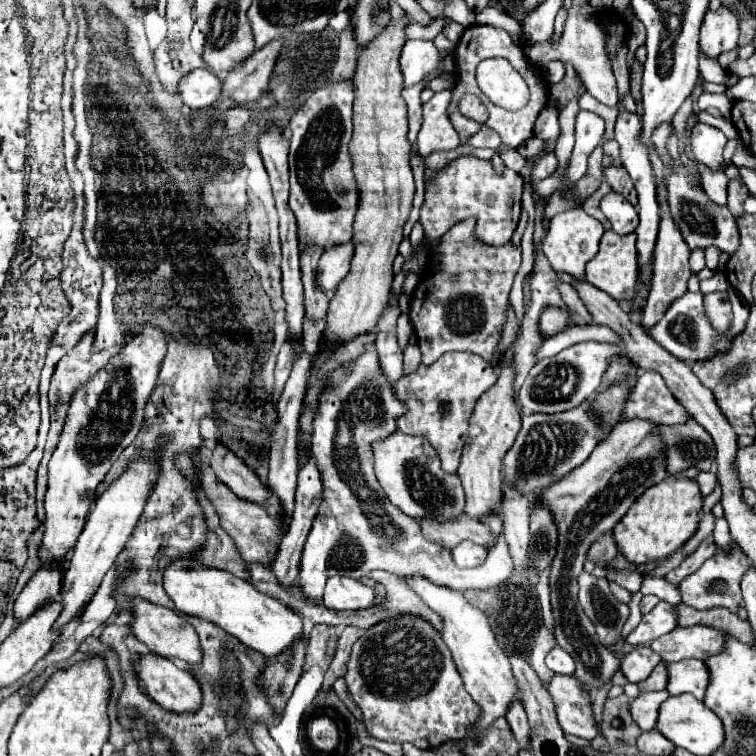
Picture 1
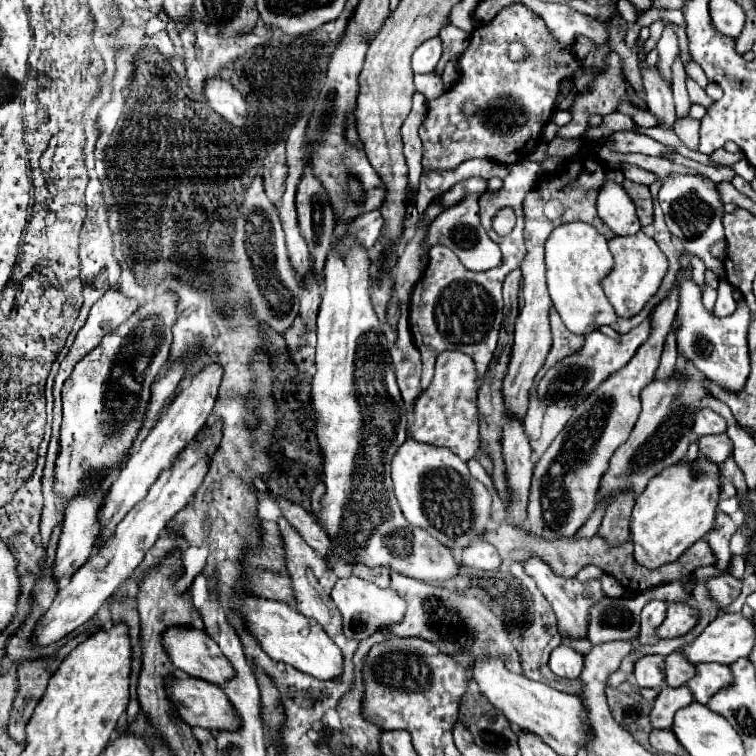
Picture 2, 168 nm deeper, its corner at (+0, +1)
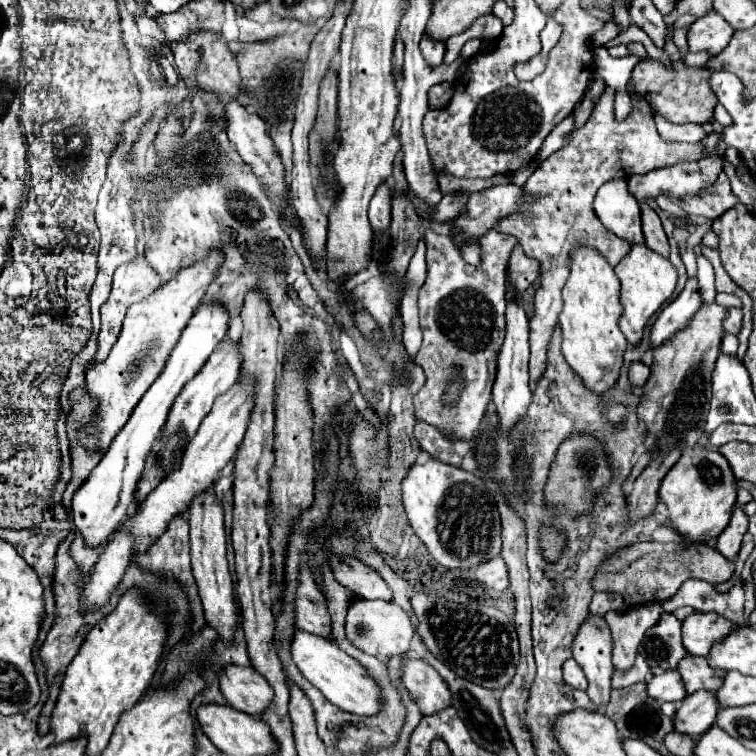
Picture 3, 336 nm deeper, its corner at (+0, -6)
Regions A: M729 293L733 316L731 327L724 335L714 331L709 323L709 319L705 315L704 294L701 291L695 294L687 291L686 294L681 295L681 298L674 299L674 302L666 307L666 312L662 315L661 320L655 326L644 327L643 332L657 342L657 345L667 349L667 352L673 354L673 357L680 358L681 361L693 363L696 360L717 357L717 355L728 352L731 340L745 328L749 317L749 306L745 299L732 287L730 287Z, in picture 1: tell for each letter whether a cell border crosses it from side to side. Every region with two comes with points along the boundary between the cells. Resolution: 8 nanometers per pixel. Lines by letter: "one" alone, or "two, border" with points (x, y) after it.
A: one

